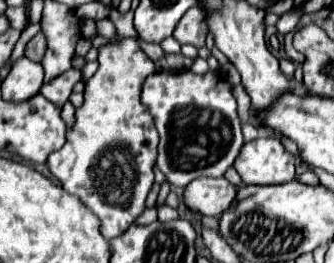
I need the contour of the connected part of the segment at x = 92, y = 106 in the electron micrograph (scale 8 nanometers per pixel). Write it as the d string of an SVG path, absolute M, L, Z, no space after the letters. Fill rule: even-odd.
M97 21L97 33L107 39L107 43L99 47L99 69L85 83L85 103L75 113L77 121L73 129L67 131L65 145L49 155L47 167L61 181L67 193L79 197L95 215L99 215L103 237L113 239L125 233L125 227L135 223L135 219L143 213L147 193L153 185L153 163L157 157L159 135L153 117L145 111L139 95L147 75L155 73L155 63L143 53L137 39L121 37L113 23Z

